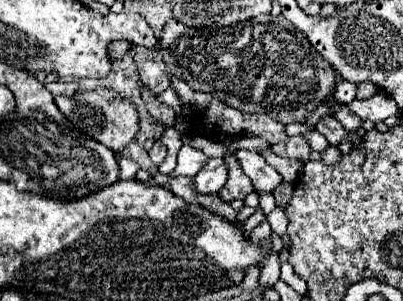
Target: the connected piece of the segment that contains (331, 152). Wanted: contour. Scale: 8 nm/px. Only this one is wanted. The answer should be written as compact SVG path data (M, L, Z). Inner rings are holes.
M329 146L325 151L323 152L317 152L313 151L310 154L310 159L312 160L322 160L324 163L328 165L334 165L338 159L342 156L342 153L339 149L333 146Z

